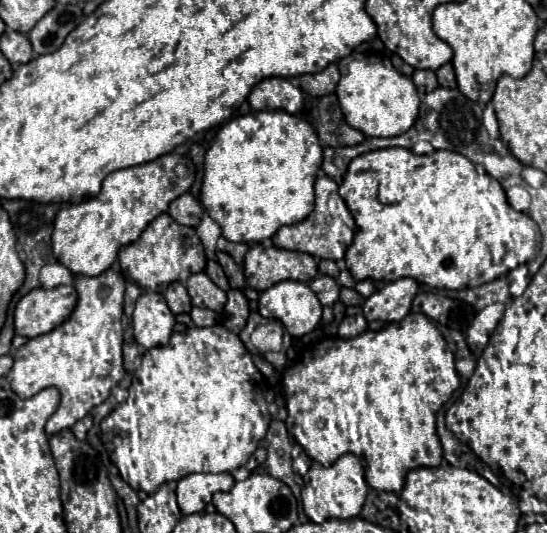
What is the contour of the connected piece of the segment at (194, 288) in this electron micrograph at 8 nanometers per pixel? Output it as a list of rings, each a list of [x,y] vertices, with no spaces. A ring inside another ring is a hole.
[[[205,272],[191,274],[185,286],[187,286],[187,292],[191,296],[193,306],[209,308],[209,310],[215,310],[217,314],[221,314],[221,310],[227,302],[227,296]]]

